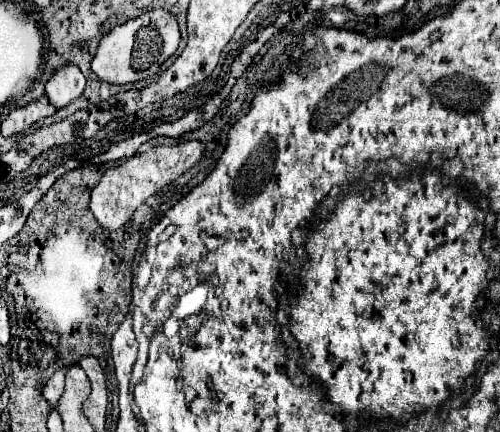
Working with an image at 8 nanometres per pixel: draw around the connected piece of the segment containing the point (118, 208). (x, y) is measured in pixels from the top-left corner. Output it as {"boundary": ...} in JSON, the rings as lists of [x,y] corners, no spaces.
{"boundary":[[[185,141],[185,143],[177,143],[173,147],[157,147],[157,149],[149,149],[145,153],[137,153],[135,157],[123,161],[119,167],[107,169],[105,175],[101,177],[101,181],[91,191],[89,207],[95,215],[95,219],[109,231],[115,231],[125,226],[137,210],[137,205],[143,205],[159,189],[173,183],[185,171],[193,169],[203,159],[205,149],[205,144],[201,141]]]}

